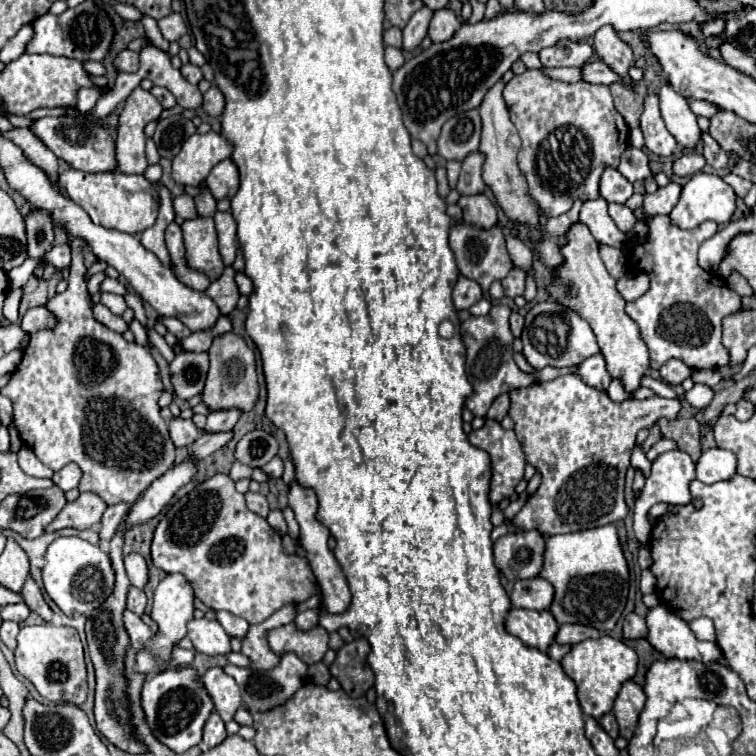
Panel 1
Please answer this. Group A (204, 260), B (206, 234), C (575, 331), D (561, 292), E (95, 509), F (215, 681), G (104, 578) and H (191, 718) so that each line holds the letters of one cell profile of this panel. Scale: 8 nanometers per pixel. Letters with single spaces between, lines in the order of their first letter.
A B
C
D
E
F
G
H

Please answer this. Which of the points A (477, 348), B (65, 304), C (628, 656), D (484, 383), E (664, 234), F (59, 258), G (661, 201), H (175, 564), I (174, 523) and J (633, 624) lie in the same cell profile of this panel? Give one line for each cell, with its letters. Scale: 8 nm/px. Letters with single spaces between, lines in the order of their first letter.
A D
B
C
E
F
G
H I
J

